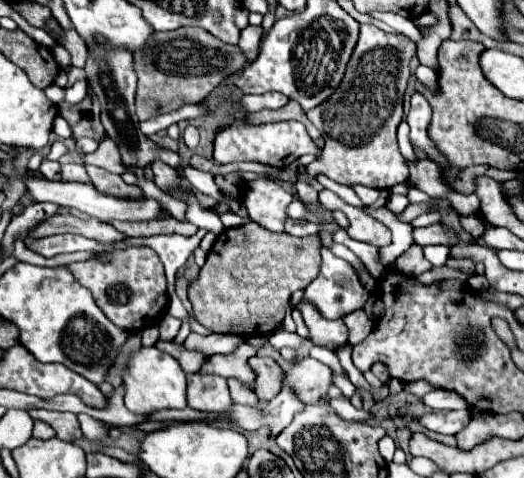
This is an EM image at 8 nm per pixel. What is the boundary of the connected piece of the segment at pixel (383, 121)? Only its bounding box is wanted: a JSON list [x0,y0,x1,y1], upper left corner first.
[305,25,417,189]

